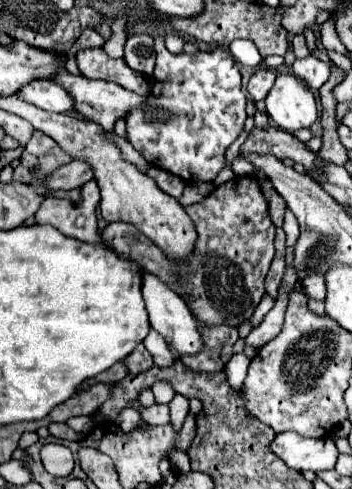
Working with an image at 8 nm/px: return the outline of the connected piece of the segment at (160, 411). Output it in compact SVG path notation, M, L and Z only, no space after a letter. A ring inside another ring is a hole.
M137 399L131 401L131 407L137 409L141 413L141 419L149 425L165 425L169 423L169 407L167 405L151 405L151 407L143 407Z

